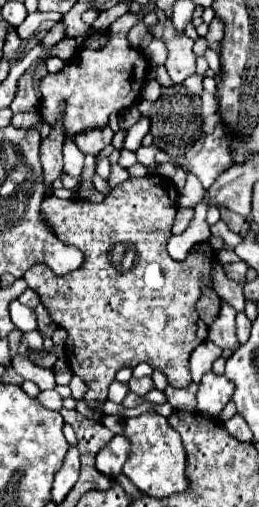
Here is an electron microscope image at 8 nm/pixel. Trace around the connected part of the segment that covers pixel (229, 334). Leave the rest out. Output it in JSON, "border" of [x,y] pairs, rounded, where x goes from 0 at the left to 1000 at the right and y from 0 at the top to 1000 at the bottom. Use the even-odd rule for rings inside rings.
{"border":[[[857,598],[857,613],[803,653],[803,669],[826,680],[842,680],[849,688],[896,688],[903,692],[927,680],[919,665],[911,665],[903,625],[911,625],[911,613],[880,598]]]}

